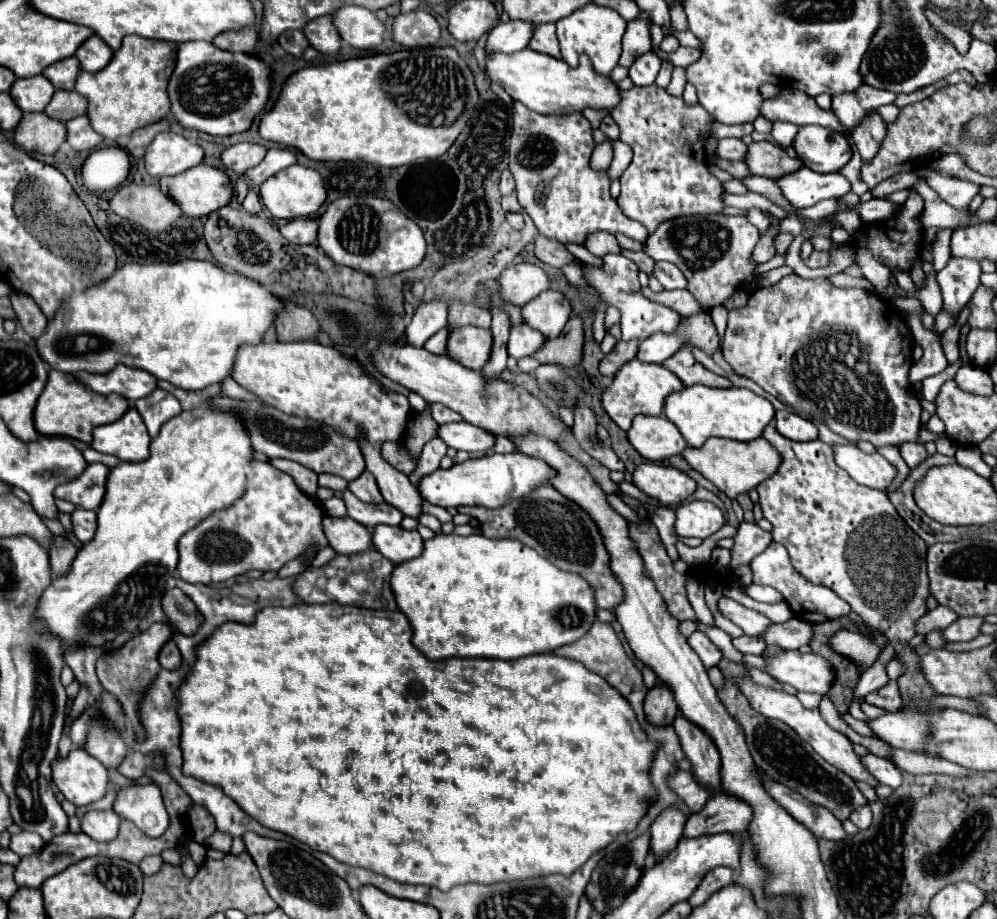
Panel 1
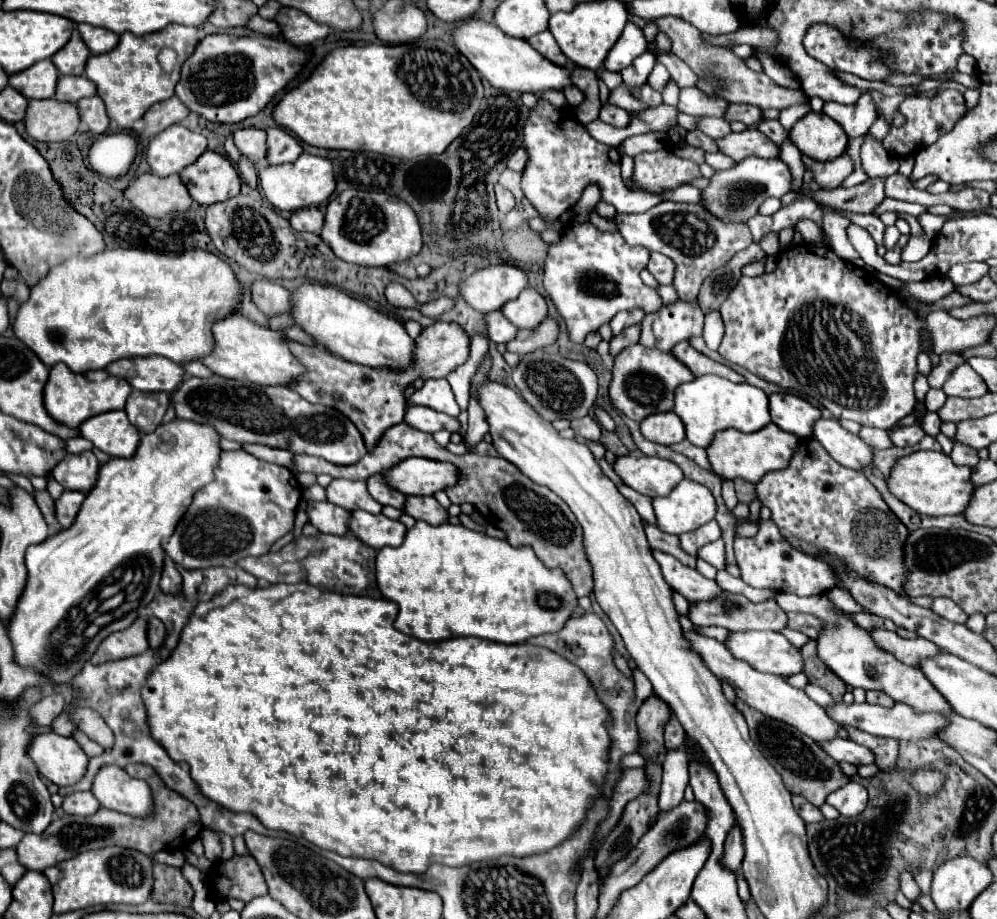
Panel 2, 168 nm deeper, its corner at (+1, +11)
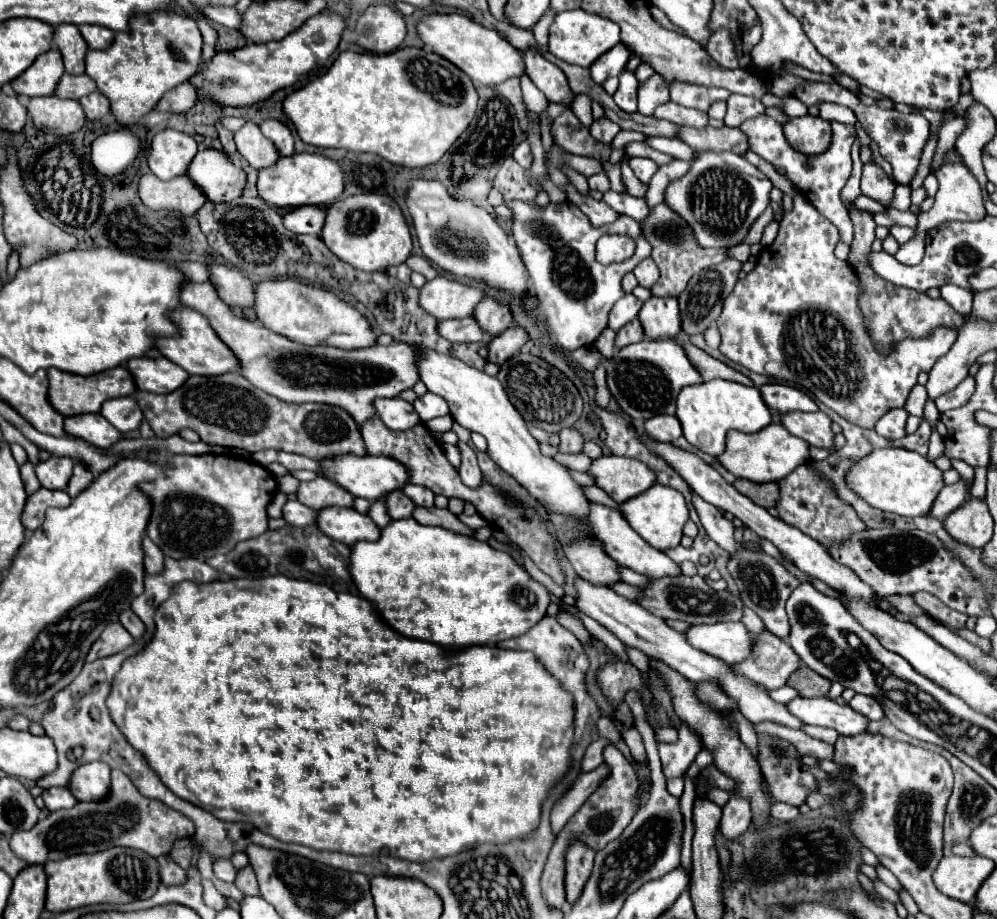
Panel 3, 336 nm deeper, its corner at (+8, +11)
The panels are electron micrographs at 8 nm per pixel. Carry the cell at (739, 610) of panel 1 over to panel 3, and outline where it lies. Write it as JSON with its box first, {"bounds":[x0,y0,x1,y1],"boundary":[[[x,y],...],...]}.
{"bounds":[588,502,682,578],"boundary":[[[592,502],[590,518],[588,520],[592,524],[592,532],[598,536],[598,540],[604,542],[606,552],[620,566],[632,568],[638,574],[644,574],[644,576],[650,576],[650,578],[664,578],[664,576],[680,576],[682,574],[680,566],[674,560],[670,560],[662,550],[656,550],[654,546],[650,546],[638,532],[632,530],[632,526],[618,512],[614,512],[614,510],[606,508],[606,506],[600,506],[600,504],[594,504]]]}

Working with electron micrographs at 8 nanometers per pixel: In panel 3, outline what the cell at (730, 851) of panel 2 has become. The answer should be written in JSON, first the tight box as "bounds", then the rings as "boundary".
{"bounds":[720,796,750,840],"boundary":[[[732,796],[728,804],[722,808],[722,820],[720,820],[720,832],[726,840],[740,838],[748,826],[750,826],[750,804],[748,800],[740,796]]]}

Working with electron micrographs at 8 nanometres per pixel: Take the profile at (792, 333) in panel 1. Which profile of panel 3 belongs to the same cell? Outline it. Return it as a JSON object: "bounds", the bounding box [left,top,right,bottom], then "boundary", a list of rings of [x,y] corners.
{"bounds":[716,196,958,428],"boundary":[[[796,196],[792,212],[786,212],[780,222],[780,232],[774,244],[760,252],[756,268],[748,272],[744,280],[738,280],[730,296],[724,300],[722,314],[716,318],[722,338],[718,350],[728,360],[756,374],[765,372],[770,378],[810,392],[818,402],[826,404],[848,422],[860,428],[874,428],[886,412],[904,406],[916,384],[918,372],[928,372],[934,362],[950,350],[958,338],[958,330],[938,326],[924,338],[900,340],[892,346],[892,352],[880,354],[864,326],[864,314],[860,310],[862,286],[856,270],[834,256],[838,240],[836,226],[828,224],[828,220],[808,204],[806,196]]]}

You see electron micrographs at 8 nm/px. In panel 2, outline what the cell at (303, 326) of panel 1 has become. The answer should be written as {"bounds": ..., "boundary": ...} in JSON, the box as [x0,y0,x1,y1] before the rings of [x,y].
{"bounds":[249,278,291,316],"boundary":[[[259,278],[249,286],[249,292],[253,304],[267,316],[291,310],[291,302],[289,302],[291,292],[285,290],[281,284],[273,284],[269,280]]]}

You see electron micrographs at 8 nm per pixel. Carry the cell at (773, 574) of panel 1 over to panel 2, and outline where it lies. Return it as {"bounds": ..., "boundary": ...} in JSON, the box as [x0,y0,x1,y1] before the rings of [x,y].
{"bounds":[733,520,837,596],"boundary":[[[761,520],[759,532],[753,538],[735,536],[733,548],[737,556],[737,566],[741,570],[741,578],[753,588],[771,588],[777,592],[791,592],[797,596],[815,596],[837,586],[835,574],[827,568],[827,564],[823,564],[821,560],[813,560],[811,556],[793,548],[781,536],[773,520]]]}

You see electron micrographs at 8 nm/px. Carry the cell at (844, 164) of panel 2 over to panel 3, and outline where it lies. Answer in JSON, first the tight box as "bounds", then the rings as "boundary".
{"bounds":[740,114,856,246],"boundary":[[[762,114],[756,116],[752,120],[746,120],[740,130],[748,136],[750,140],[750,148],[752,152],[756,152],[758,156],[762,156],[764,160],[768,160],[770,164],[774,164],[776,168],[784,170],[786,176],[794,182],[794,186],[808,196],[808,200],[812,202],[812,206],[832,224],[836,224],[838,232],[840,232],[840,240],[848,246],[852,246],[854,240],[854,230],[852,230],[852,222],[850,216],[840,200],[840,190],[844,188],[846,180],[850,178],[852,172],[852,160],[850,160],[850,146],[856,140],[856,128],[850,124],[842,124],[842,122],[832,122],[832,144],[830,148],[820,154],[820,156],[806,156],[802,152],[796,152],[790,144],[786,144],[786,138],[782,134],[782,124],[776,122],[774,118]]]}

